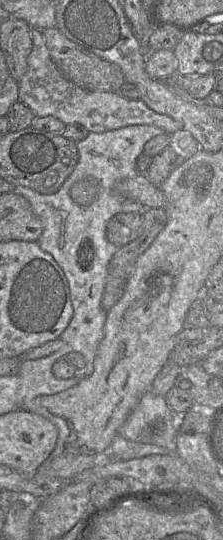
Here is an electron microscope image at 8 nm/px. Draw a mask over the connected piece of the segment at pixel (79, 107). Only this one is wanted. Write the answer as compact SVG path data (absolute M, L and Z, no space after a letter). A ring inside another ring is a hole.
M31 28L32 51L27 70L18 82L18 101L28 106L36 117L52 116L66 125L81 124L89 132L103 133L131 125L153 125L165 133L175 134L182 129L182 123L172 117L159 114L149 108L142 99L131 100L118 92L87 91L67 80L51 59L43 33Z

